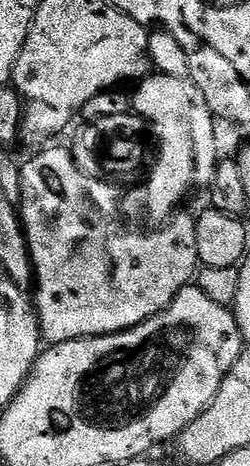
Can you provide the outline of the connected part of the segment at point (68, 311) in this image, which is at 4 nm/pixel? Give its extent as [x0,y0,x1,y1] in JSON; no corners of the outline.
[17,144,200,344]

